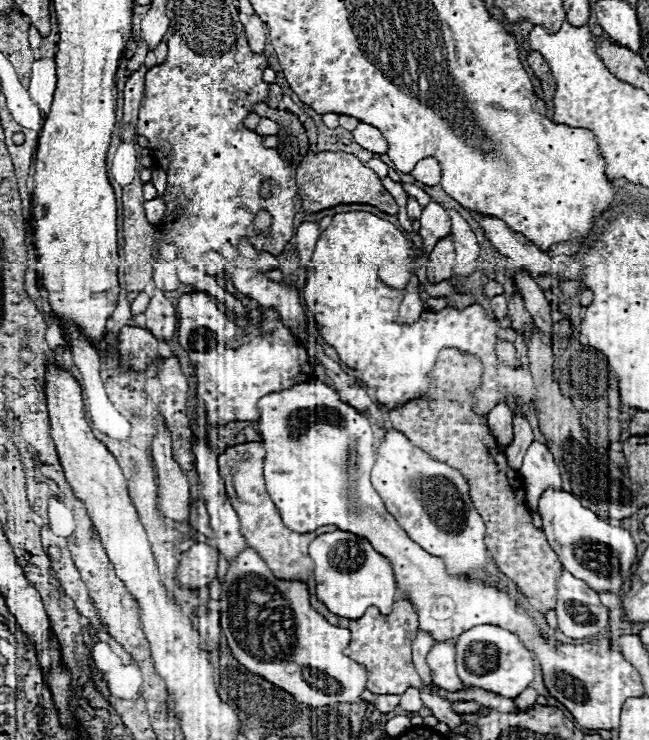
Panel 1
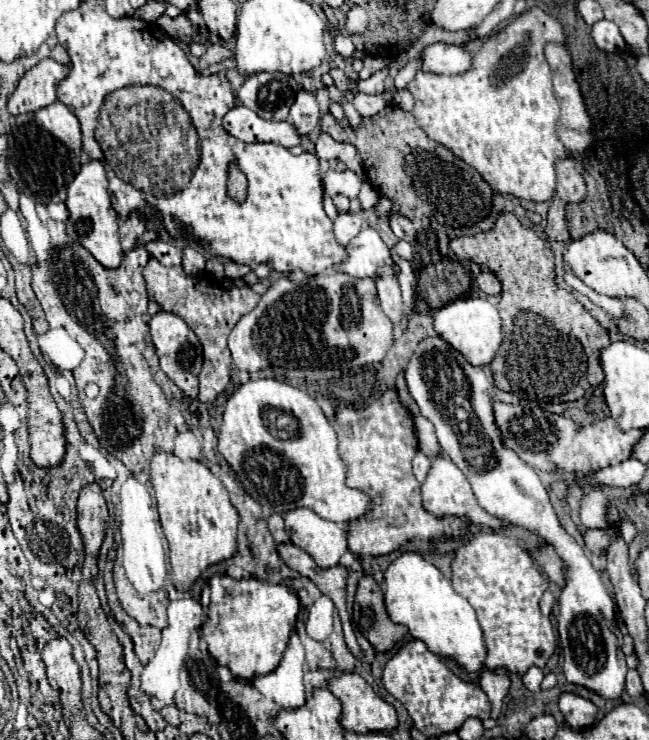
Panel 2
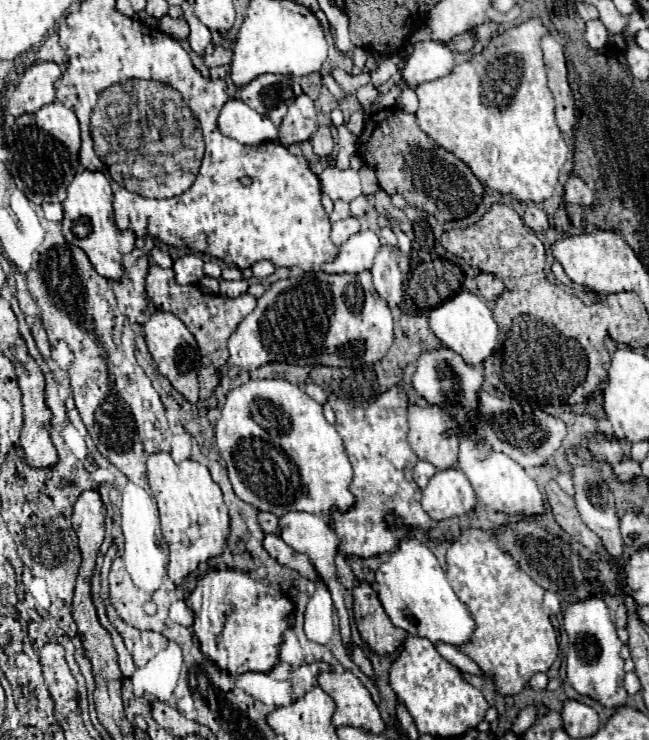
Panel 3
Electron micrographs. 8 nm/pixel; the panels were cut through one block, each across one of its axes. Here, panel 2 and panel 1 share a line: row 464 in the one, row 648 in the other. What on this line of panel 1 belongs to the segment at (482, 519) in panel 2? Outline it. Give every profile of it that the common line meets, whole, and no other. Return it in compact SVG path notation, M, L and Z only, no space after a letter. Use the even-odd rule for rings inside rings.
M452 640L438 642L432 646L426 658L432 670L432 682L444 690L460 690L464 688L462 680L456 674L456 644Z

